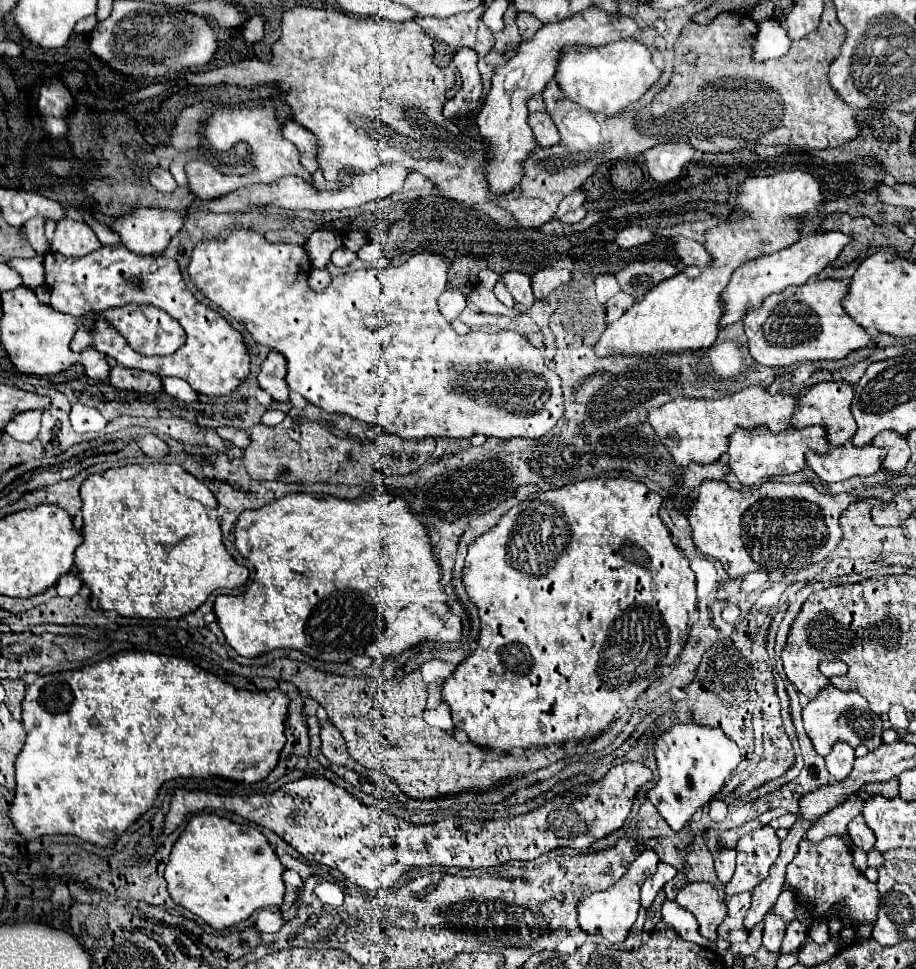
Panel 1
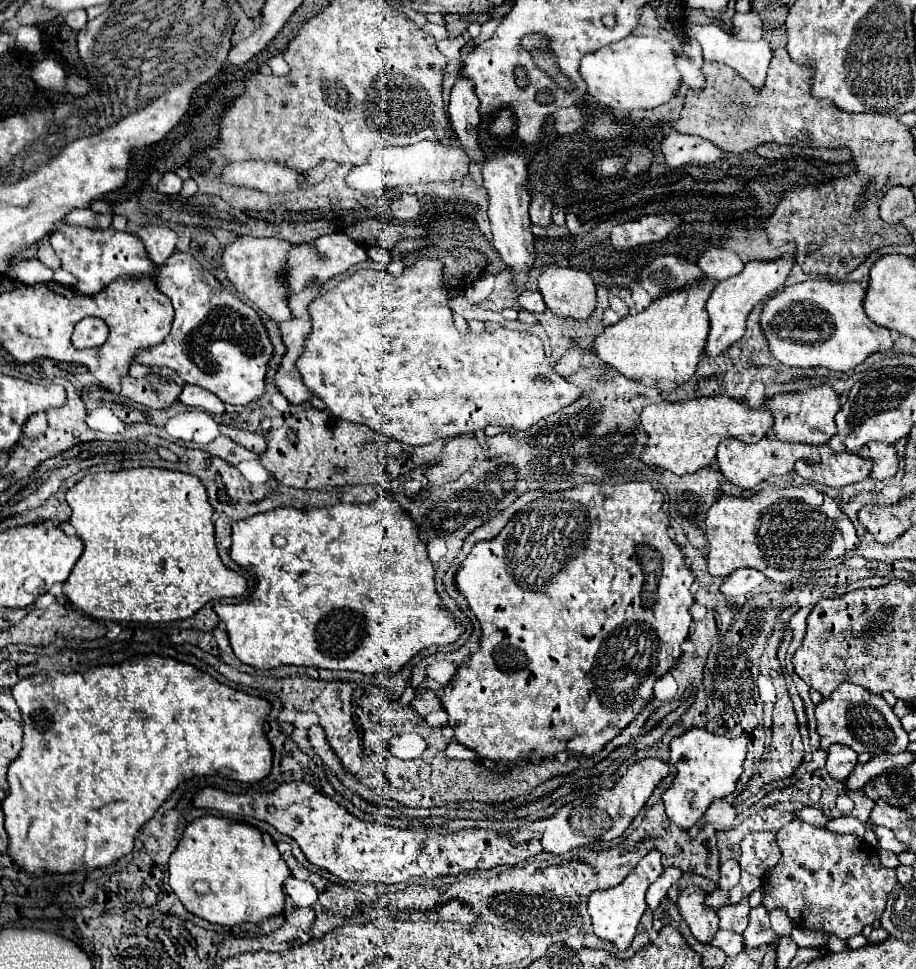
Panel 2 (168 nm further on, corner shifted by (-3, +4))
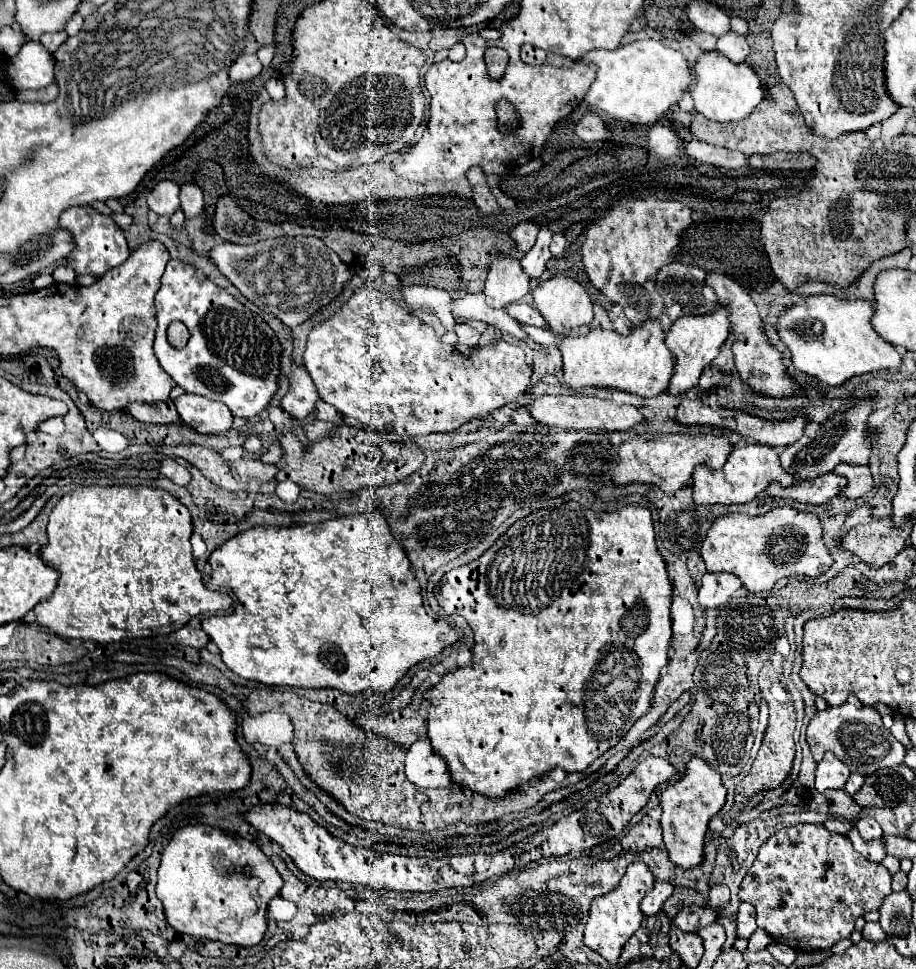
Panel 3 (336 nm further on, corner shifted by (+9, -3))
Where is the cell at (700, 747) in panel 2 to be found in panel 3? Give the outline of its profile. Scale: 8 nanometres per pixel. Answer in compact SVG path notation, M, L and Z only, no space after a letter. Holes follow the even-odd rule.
M686 755L684 765L686 769L682 777L674 785L662 789L660 793L660 807L662 807L660 825L664 829L664 845L672 863L690 869L702 861L702 845L704 845L708 821L722 809L726 801L726 787L722 785L720 773L712 767L712 763L696 755Z

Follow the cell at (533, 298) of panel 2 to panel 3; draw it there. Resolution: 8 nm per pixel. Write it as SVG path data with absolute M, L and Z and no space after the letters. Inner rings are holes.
M512 303L506 307L506 313L524 325L534 325L534 327L546 325L544 317L532 305L526 305L526 303Z

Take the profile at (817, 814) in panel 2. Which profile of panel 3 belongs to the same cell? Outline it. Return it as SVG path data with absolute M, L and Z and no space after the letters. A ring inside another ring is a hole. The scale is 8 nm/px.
M828 819L822 825L826 827L826 831L842 833L842 835L848 835L848 829L850 829L850 823L848 821L840 821L840 819Z

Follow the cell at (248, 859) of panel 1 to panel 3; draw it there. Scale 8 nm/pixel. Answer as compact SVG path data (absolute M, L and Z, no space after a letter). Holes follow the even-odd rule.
M186 825L186 827L182 827L182 829L178 829L178 831L174 833L174 837L170 839L170 843L166 845L166 849L164 849L164 853L162 853L160 867L158 867L156 895L158 895L158 899L160 899L162 905L164 905L166 921L168 921L178 933L188 933L188 935L198 937L198 939L214 939L214 941L222 941L222 943L240 945L240 947L252 947L252 945L260 943L262 937L264 937L264 933L266 933L266 929L268 929L268 917L266 917L266 913L268 913L268 903L270 903L272 897L276 897L276 895L280 893L280 889L282 889L282 885L284 885L284 881L282 881L282 877L278 875L278 871L274 869L274 865L272 865L272 869L270 869L270 865L268 865L266 861L268 861L268 859L264 857L264 859L258 863L258 867L256 867L256 875L252 875L250 869L248 869L248 865L244 863L244 853L242 853L238 841L236 841L234 837L230 837L228 833L224 833L224 831L220 831L220 829L214 829L214 827L206 827L206 825Z

